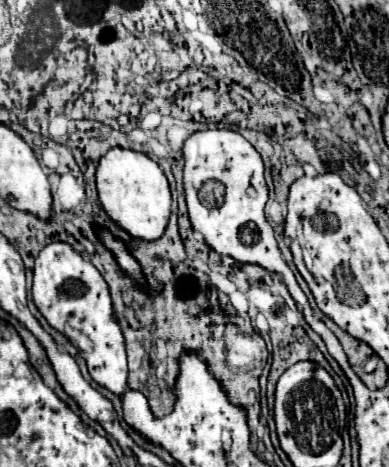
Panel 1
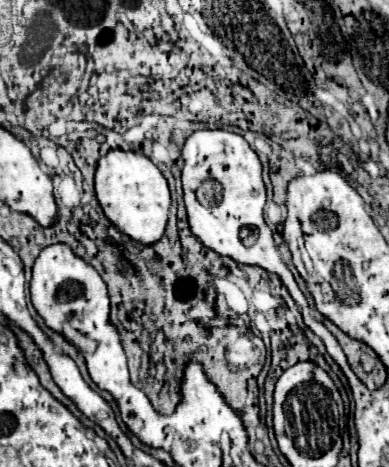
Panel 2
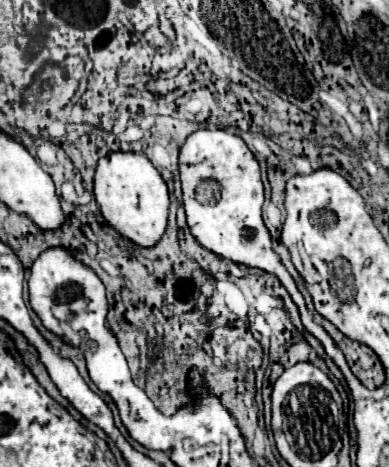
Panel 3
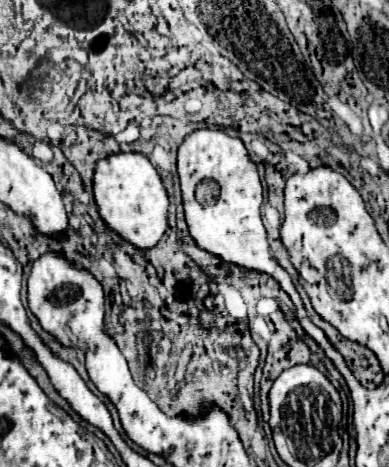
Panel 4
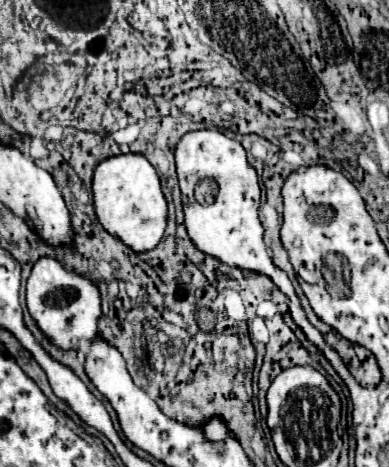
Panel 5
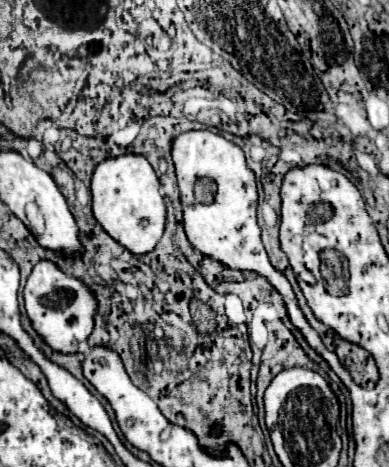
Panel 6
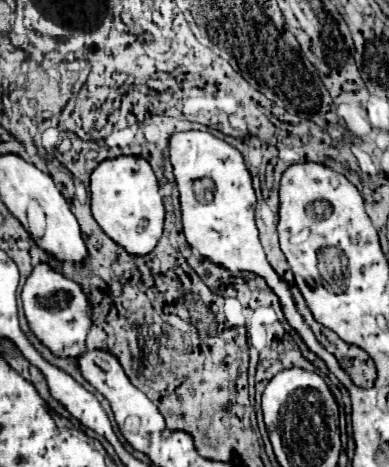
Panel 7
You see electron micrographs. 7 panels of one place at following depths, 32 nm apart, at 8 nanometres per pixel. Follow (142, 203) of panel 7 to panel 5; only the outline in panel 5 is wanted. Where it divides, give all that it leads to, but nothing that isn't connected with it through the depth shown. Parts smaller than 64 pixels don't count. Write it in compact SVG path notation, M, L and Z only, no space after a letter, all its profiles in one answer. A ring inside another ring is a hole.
M120 154L102 160L92 180L94 210L106 232L116 236L134 252L152 250L166 228L166 198L154 166L142 154Z

